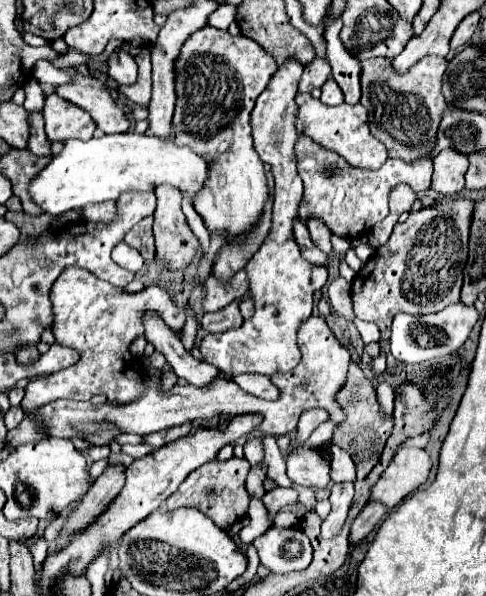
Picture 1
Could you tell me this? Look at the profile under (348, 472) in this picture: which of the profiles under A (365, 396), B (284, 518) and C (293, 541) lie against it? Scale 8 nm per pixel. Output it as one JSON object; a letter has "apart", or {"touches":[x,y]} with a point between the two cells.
{"A":{"touches":[349,456]},"B":"apart","C":"apart"}

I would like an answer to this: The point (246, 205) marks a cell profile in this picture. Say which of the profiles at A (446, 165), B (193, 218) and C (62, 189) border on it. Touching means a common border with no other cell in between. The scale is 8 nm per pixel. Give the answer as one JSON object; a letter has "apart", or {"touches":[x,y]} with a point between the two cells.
{"A":"apart","B":{"touches":[200,215]},"C":{"touches":[199,156]}}

